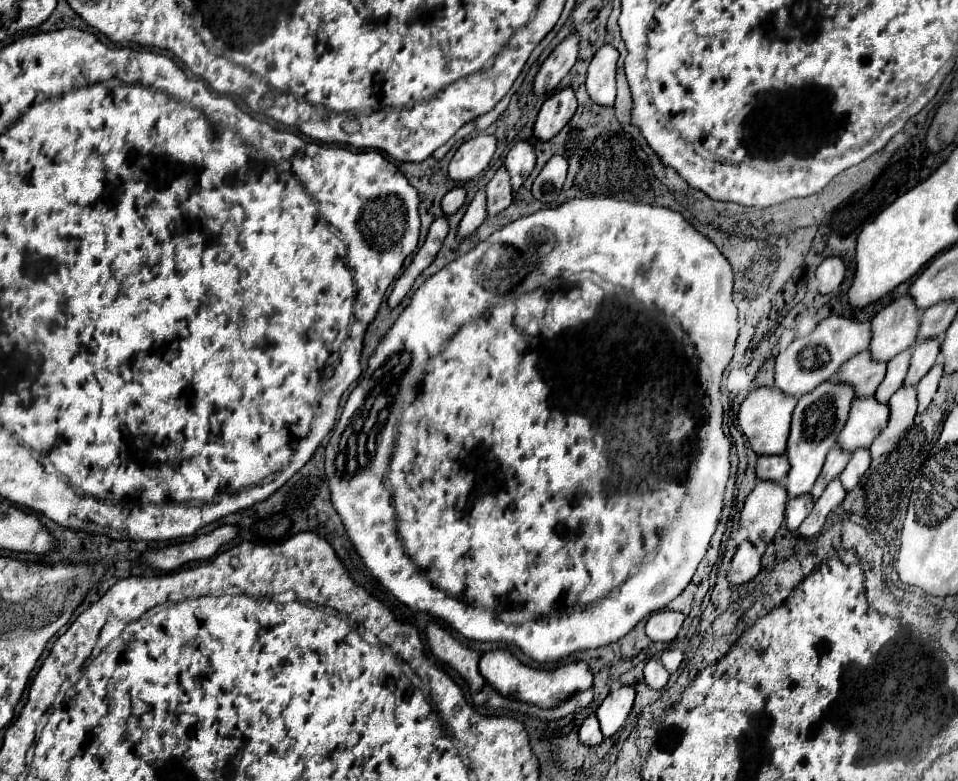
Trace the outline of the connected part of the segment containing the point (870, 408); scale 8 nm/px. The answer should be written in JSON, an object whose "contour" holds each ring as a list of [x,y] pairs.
{"contour":[[[855,397],[847,425],[839,435],[841,449],[853,453],[859,447],[869,447],[873,439],[887,427],[887,421],[887,403],[879,403],[875,397],[869,397],[867,401],[859,401],[859,397]]]}

